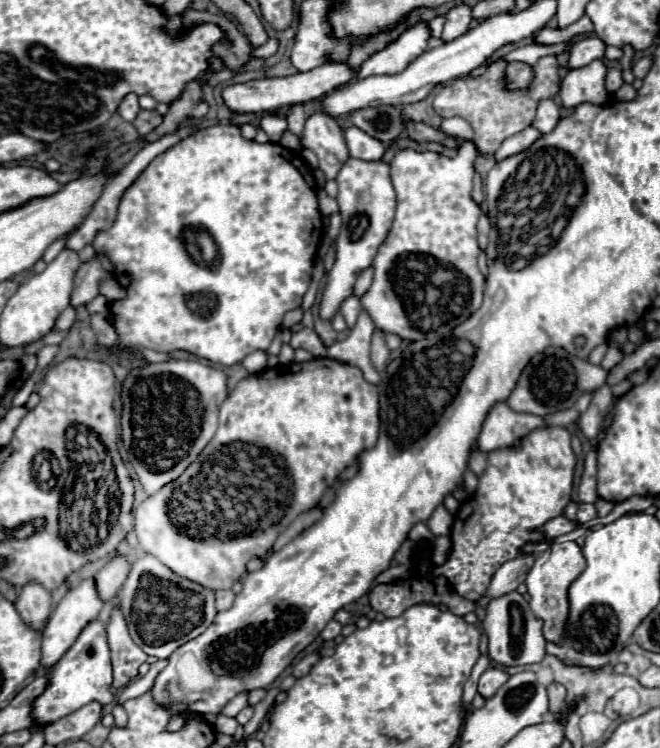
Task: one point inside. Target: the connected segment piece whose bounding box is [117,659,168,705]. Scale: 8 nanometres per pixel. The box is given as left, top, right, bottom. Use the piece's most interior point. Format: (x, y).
(138, 686)

